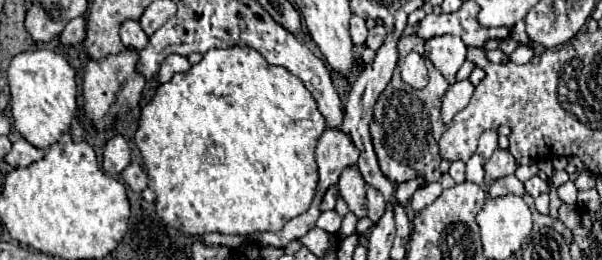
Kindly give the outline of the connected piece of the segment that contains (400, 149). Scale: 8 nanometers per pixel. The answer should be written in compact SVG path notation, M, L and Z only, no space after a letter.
M428 61L428 73L430 73L428 85L418 91L400 79L400 69L396 67L392 81L388 83L388 87L374 105L374 119L370 123L374 151L378 155L382 173L396 185L412 181L416 177L422 177L426 183L432 183L432 181L440 181L442 175L438 167L442 161L438 151L438 141L448 127L442 121L440 107L442 107L442 97L448 91L450 83L430 61Z

